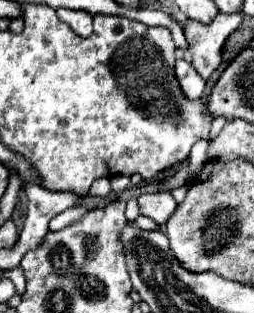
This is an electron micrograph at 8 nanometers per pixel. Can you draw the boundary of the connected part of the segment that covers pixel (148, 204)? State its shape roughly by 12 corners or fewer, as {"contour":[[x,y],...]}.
{"contour":[[170,191],[138,197],[140,213],[166,223],[176,209]]}

